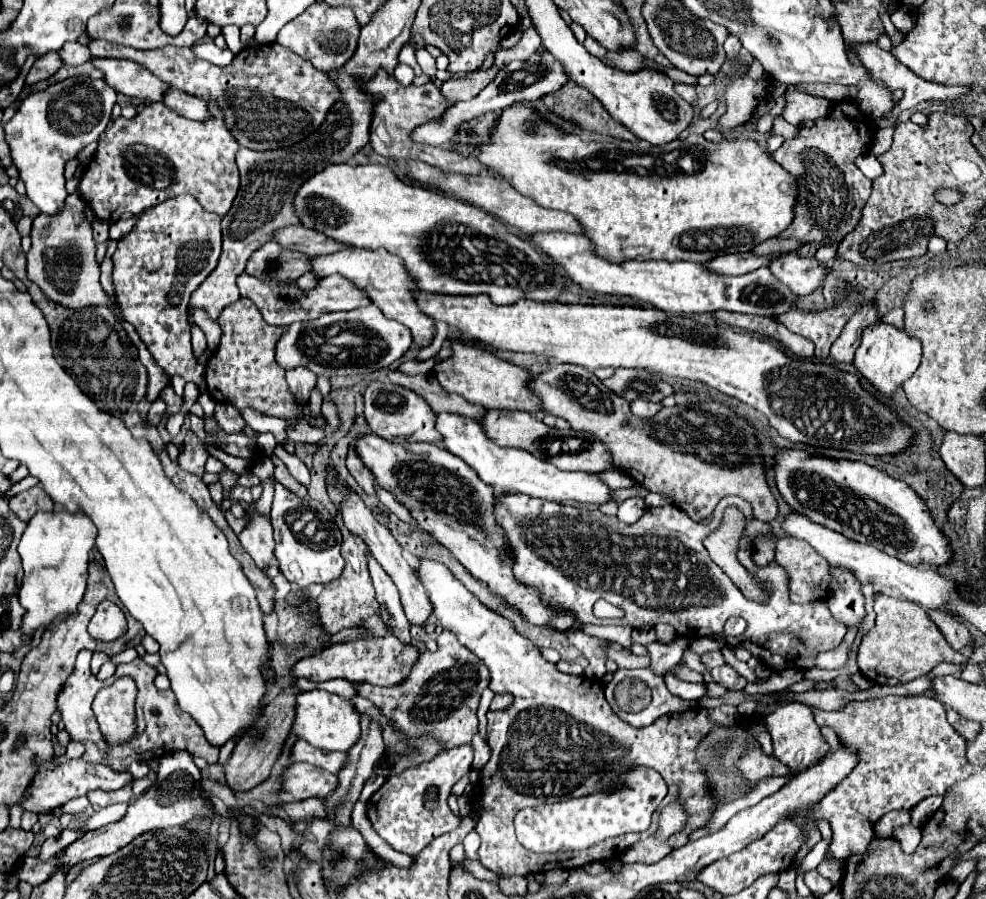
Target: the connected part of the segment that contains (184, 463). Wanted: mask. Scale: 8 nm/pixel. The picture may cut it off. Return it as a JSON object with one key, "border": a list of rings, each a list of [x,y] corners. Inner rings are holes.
{"border":[[[189,429],[183,441],[183,453],[179,455],[179,467],[183,467],[183,471],[187,473],[195,473],[197,477],[203,477],[205,461],[207,461],[207,449],[199,441],[197,433]]]}

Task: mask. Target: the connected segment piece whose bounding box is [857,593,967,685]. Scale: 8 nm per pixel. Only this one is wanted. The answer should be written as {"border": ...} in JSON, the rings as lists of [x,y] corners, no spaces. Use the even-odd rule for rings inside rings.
{"border":[[[885,593],[875,595],[875,627],[863,637],[857,649],[857,663],[861,673],[877,685],[899,685],[909,683],[921,675],[927,675],[937,663],[953,661],[967,663],[967,655],[955,651],[945,639],[939,627],[929,619],[929,615],[911,601],[901,601]]]}

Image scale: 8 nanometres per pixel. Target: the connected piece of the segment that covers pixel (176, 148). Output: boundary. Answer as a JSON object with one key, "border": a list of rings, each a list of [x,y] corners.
{"border":[[[217,102],[209,103],[208,108],[211,119],[207,123],[183,119],[163,103],[151,103],[133,119],[117,117],[111,121],[79,183],[79,193],[95,217],[115,223],[125,211],[137,215],[183,193],[193,195],[205,211],[223,217],[231,209],[239,189],[239,171],[235,167],[239,145],[225,129]]]}

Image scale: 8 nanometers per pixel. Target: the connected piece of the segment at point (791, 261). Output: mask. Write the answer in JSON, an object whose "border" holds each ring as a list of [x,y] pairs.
{"border":[[[781,255],[769,263],[769,271],[797,295],[807,295],[823,285],[825,267],[815,261],[815,257],[801,255]]]}

